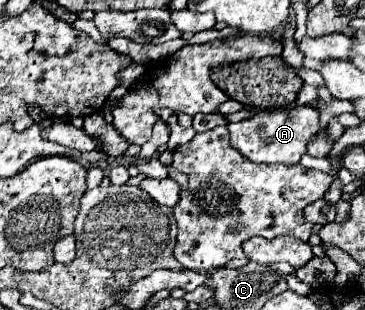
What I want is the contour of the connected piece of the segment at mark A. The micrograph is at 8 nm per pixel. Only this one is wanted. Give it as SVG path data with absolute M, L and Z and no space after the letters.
M291 105L283 109L257 111L253 117L239 123L229 123L227 127L231 131L231 147L235 147L249 161L267 165L283 163L291 167L299 163L307 151L307 143L319 131L319 113L309 105Z

